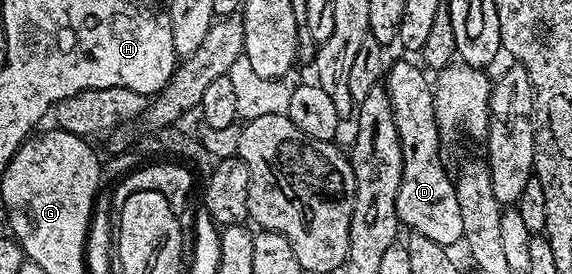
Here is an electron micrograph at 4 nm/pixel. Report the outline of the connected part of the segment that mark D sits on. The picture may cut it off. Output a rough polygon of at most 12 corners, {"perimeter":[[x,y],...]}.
{"perimeter":[[392,61],[387,95],[401,136],[397,216],[410,233],[463,242],[443,167],[433,82]]}

